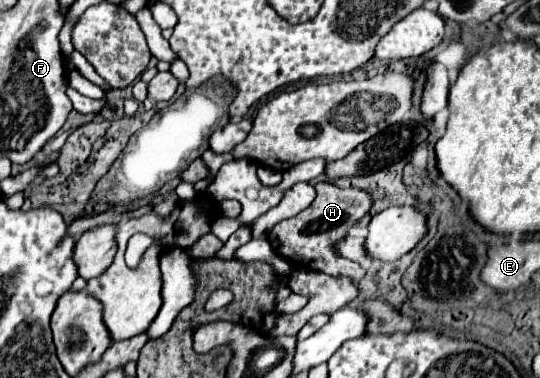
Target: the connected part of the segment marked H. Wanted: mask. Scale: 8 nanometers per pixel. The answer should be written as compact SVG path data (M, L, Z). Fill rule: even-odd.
M327 182L315 184L315 190L317 190L317 196L309 208L305 208L303 212L299 212L297 216L293 216L289 220L281 220L279 224L275 224L269 230L271 248L286 259L303 263L308 259L307 268L311 268L311 270L319 270L319 272L331 274L335 278L351 278L351 282L359 284L365 276L365 270L359 268L357 262L335 256L331 252L331 244L341 240L345 236L345 230L349 226L353 226L371 208L371 198L369 198L369 194L363 194L363 190L337 188ZM305 250L309 250L313 254L305 256Z

